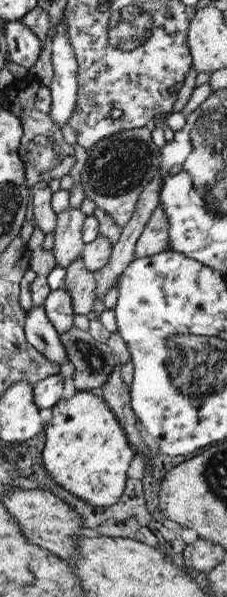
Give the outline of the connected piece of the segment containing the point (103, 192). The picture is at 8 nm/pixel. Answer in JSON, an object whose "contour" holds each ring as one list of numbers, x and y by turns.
{"contour":[[150,126,110,134,87,148,86,154,89,161,79,173,84,196,122,227,131,218,141,189,158,173,161,153,151,140]]}

